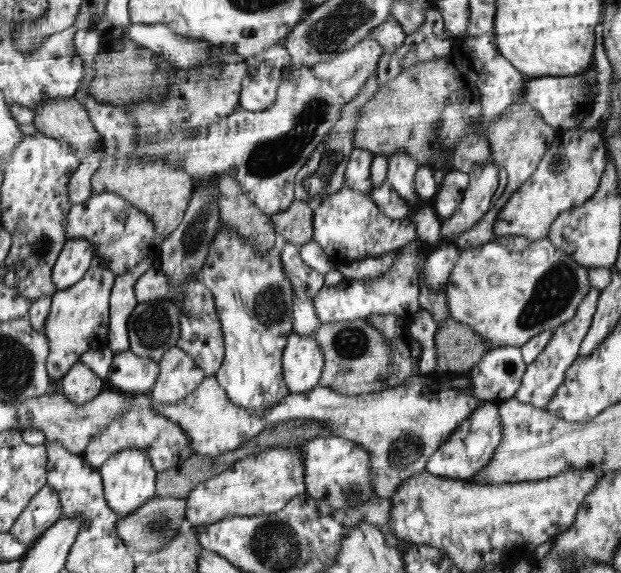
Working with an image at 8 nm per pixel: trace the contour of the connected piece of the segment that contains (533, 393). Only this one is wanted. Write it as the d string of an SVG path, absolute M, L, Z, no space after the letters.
M590 287L589 292L577 307L573 318L560 324L553 329L553 338L550 338L549 344L541 351L541 354L529 365L522 376L522 383L515 394L519 402L533 405L540 409L545 409L551 402L551 399L557 393L564 381L567 369L573 364L578 356L578 350L586 337L590 324L592 323L595 312L597 312L598 298L600 290Z

